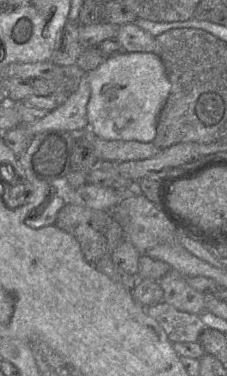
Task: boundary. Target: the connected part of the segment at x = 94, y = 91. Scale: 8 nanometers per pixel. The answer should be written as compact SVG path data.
M122 52L89 73L88 129L105 140L153 142L159 114L170 94L165 67L154 52Z

